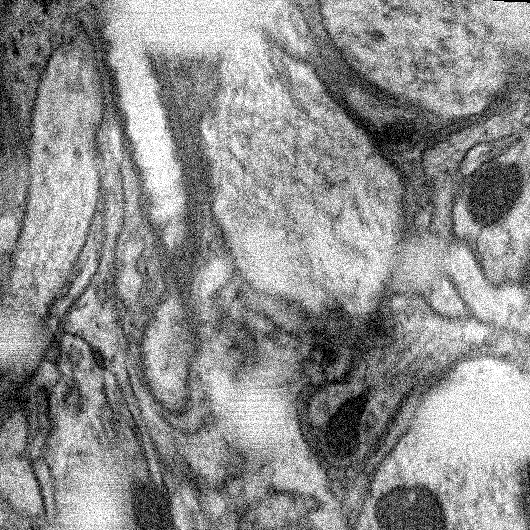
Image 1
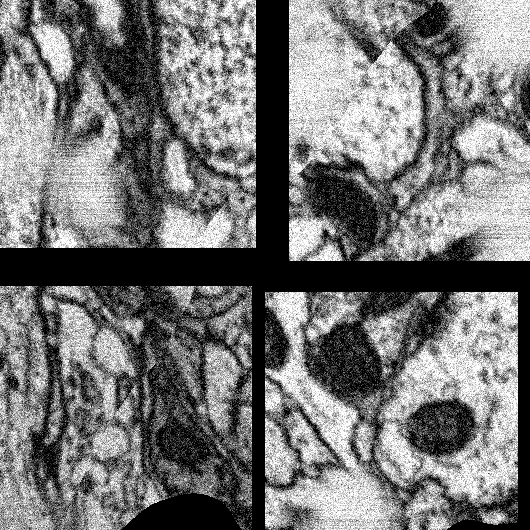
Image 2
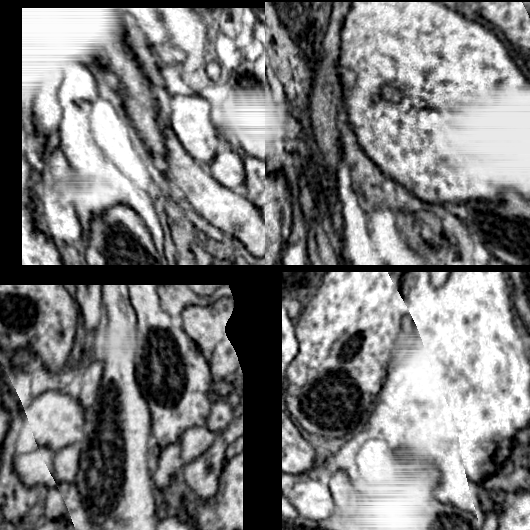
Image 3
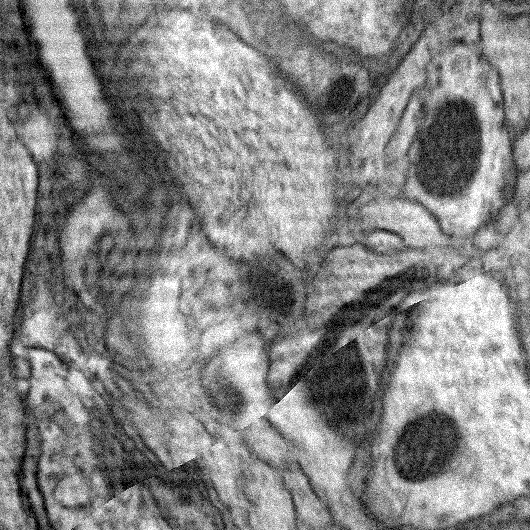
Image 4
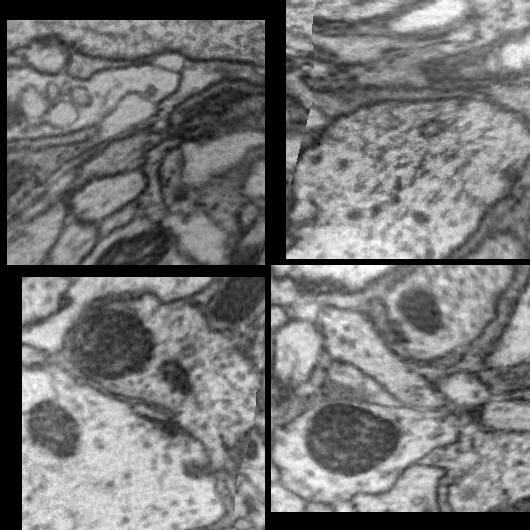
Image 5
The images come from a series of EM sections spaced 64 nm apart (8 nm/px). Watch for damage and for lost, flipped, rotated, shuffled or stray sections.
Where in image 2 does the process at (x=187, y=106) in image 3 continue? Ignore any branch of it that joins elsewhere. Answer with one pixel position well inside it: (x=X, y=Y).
(x=223, y=375)

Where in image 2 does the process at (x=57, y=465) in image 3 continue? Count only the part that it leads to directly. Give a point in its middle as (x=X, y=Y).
(x=476, y=178)

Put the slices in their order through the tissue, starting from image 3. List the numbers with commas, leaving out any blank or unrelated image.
3, 5, 2, 4, 1

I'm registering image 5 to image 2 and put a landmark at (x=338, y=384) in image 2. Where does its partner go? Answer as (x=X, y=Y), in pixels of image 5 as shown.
(x=90, y=336)

